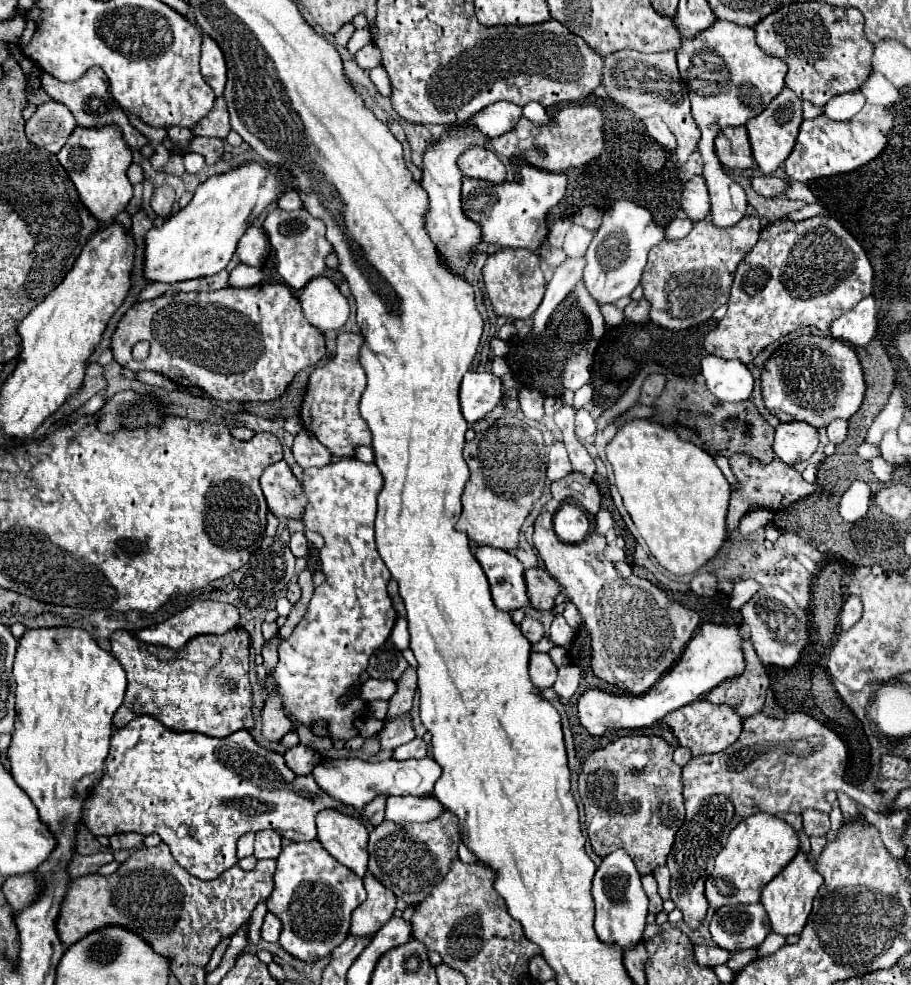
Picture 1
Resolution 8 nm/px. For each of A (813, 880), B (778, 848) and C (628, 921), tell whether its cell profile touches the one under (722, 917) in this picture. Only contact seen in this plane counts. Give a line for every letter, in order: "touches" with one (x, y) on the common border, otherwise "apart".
A: touches (767, 915)
B: touches (738, 904)
C: apart

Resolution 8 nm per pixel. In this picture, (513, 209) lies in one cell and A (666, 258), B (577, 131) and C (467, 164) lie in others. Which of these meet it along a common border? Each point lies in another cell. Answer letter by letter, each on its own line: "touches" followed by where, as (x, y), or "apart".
A: apart
B: touches (535, 165)
C: touches (484, 180)

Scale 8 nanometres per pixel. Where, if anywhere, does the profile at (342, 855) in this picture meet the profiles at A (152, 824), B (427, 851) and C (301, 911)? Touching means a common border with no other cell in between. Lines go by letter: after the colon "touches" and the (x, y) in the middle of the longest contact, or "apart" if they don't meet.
A: touches (328, 808)
B: touches (367, 850)
C: touches (337, 861)

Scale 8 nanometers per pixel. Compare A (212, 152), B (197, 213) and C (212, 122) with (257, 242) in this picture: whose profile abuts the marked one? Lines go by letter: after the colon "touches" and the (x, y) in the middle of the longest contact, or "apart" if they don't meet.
A: apart
B: touches (240, 238)
C: apart

